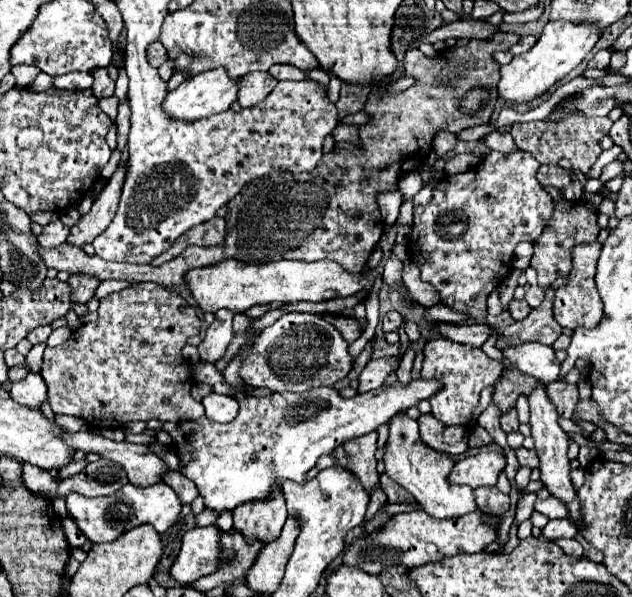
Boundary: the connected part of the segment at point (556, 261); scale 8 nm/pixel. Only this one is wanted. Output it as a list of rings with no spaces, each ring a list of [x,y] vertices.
[[[568,201],[568,203],[556,203],[554,215],[544,227],[542,235],[536,239],[534,245],[534,257],[530,265],[538,271],[538,285],[542,291],[546,291],[556,279],[566,277],[572,269],[572,249],[580,243],[592,243],[598,237],[600,227],[596,225],[596,213],[588,211],[588,207],[582,201]]]

